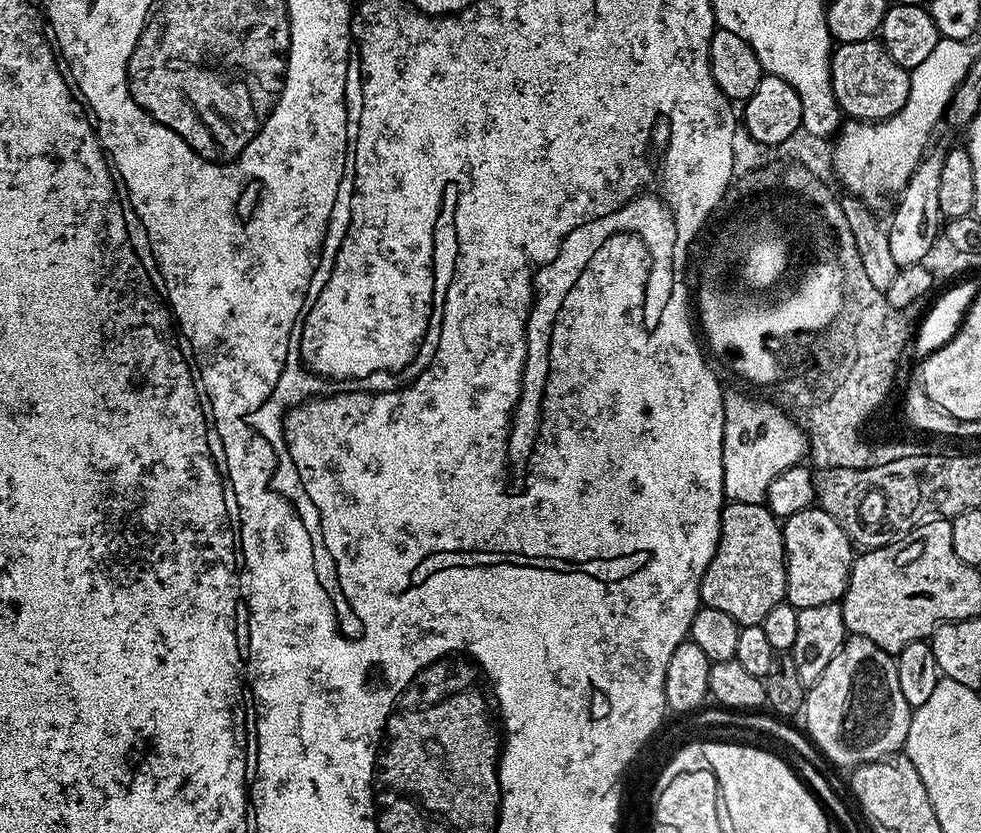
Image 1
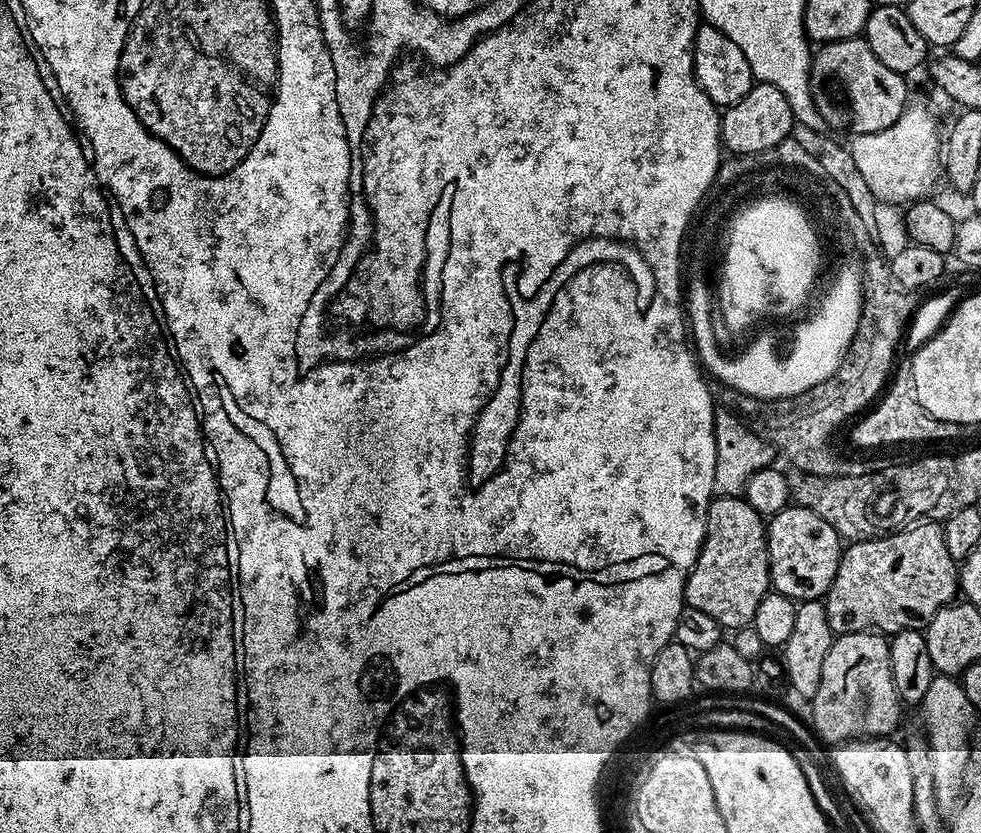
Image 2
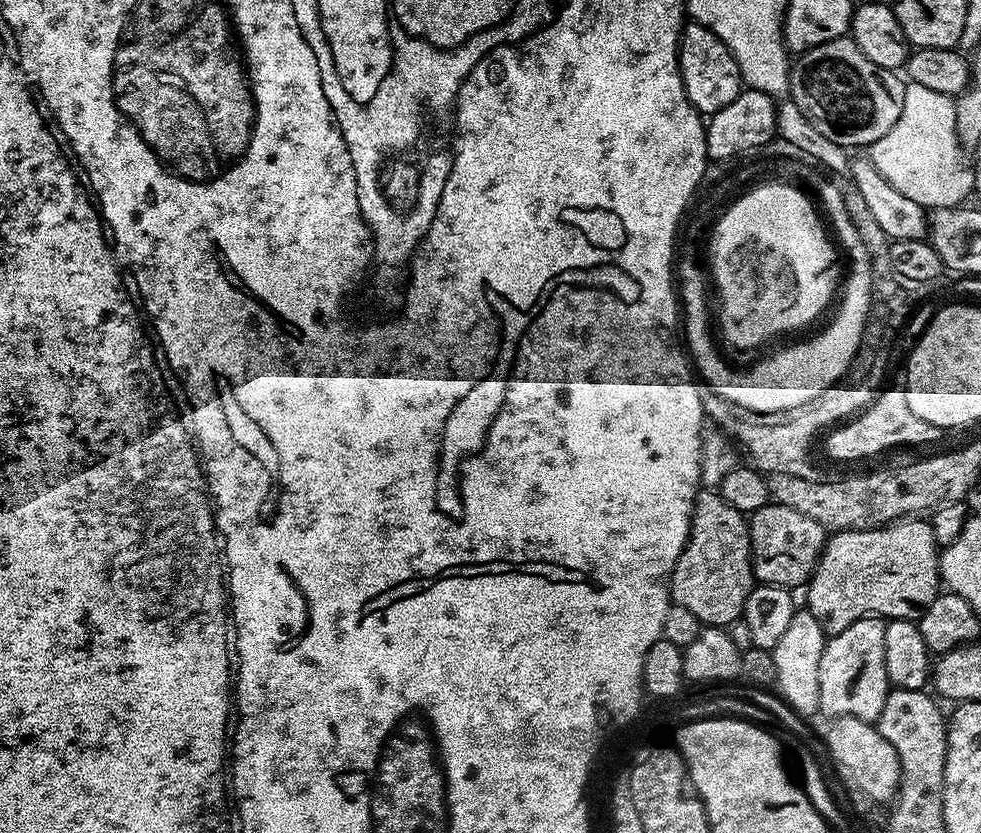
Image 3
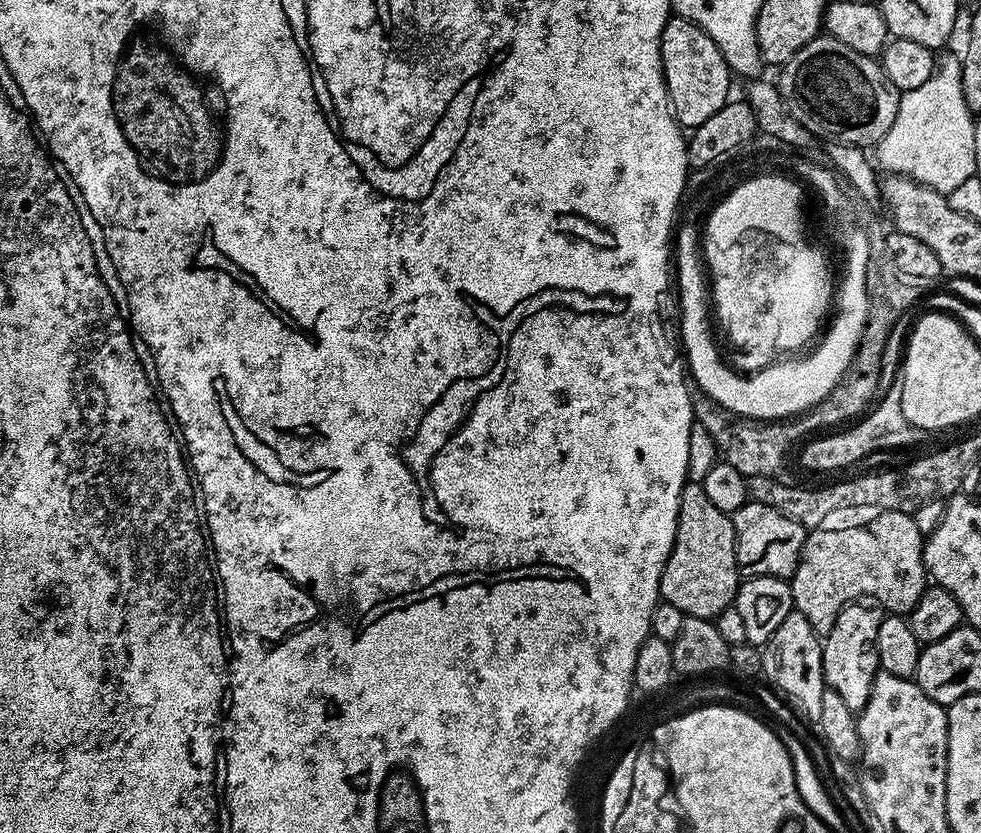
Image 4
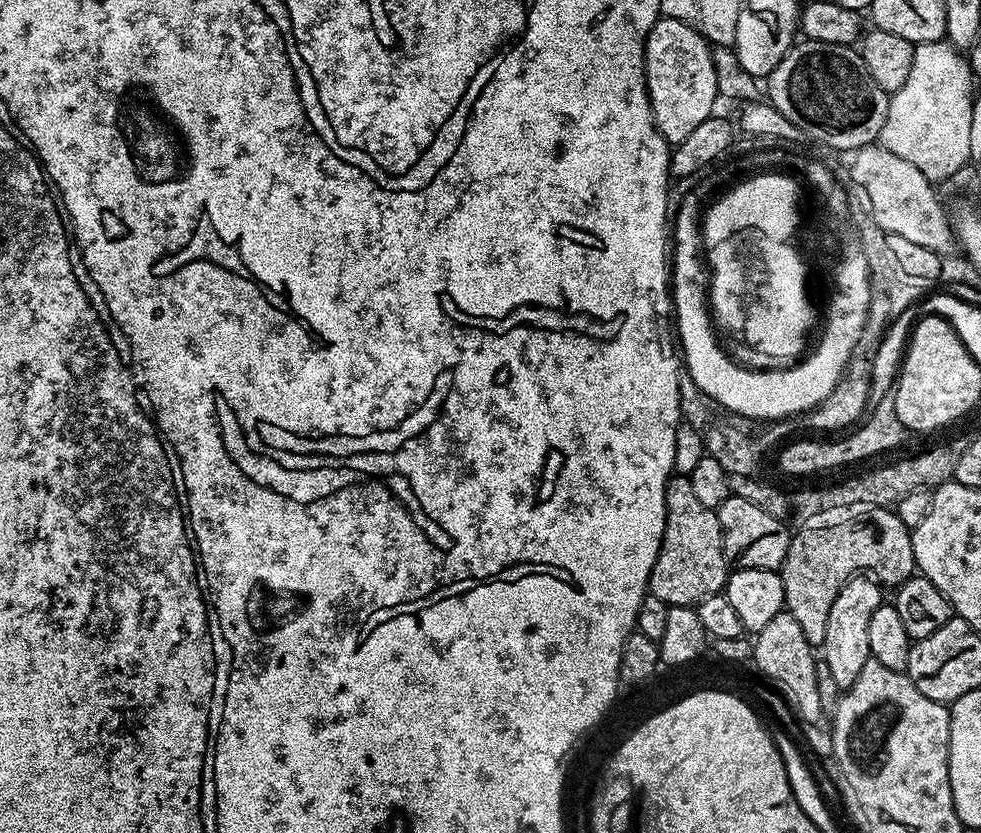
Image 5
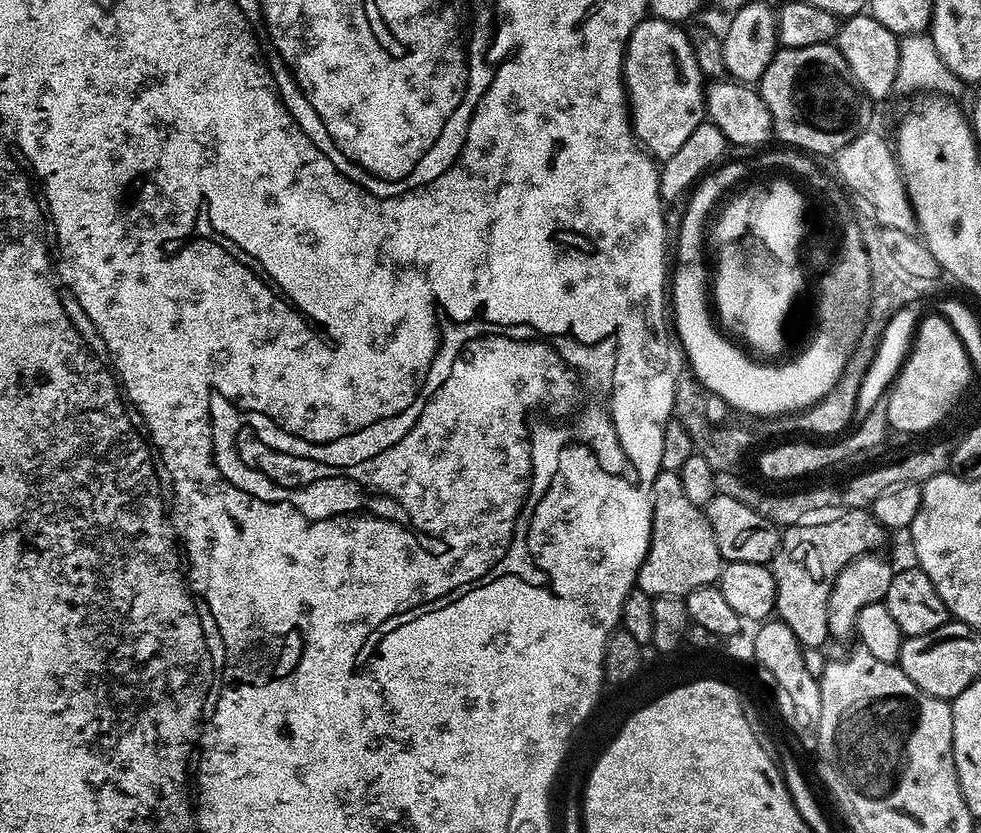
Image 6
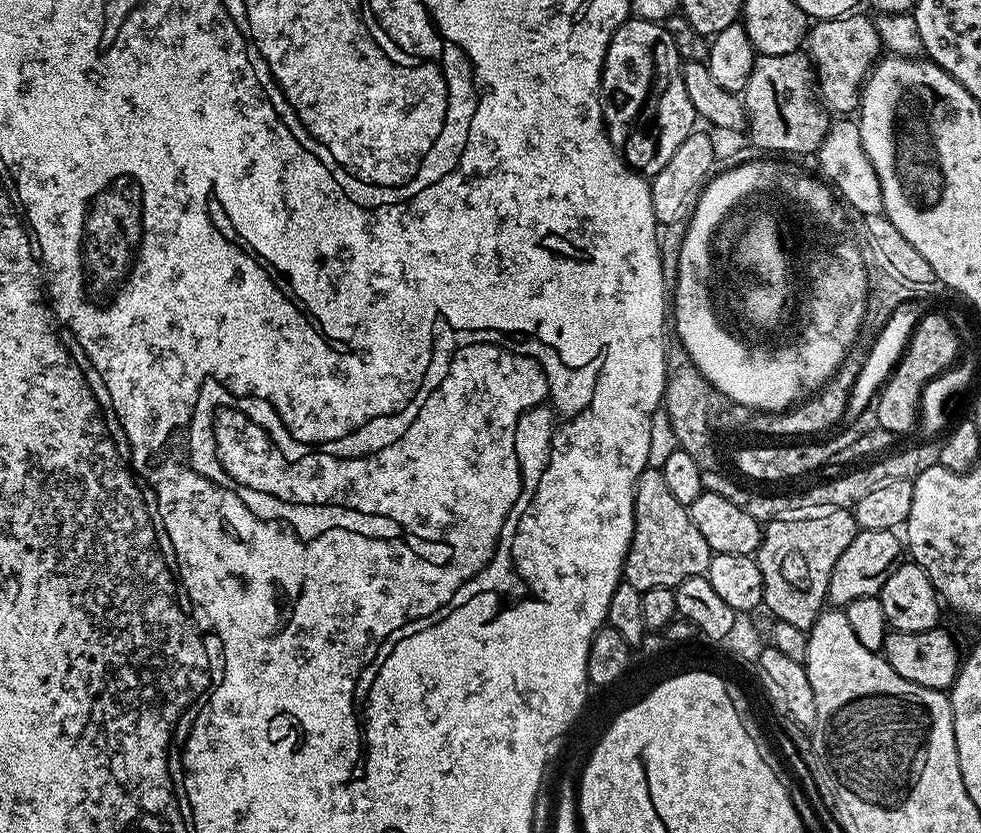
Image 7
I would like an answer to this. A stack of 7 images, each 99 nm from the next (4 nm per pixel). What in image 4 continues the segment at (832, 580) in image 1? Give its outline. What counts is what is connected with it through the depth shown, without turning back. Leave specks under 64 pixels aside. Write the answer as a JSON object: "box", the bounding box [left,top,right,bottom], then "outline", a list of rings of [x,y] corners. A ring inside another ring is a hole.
{"box":[731,499,806,580],"outline":[[[749,499],[736,512],[731,513],[736,535],[736,566],[741,577],[777,576],[780,580],[788,580],[800,561],[806,529],[794,518],[786,518],[786,514],[778,514],[774,506],[766,506],[762,502]]]}

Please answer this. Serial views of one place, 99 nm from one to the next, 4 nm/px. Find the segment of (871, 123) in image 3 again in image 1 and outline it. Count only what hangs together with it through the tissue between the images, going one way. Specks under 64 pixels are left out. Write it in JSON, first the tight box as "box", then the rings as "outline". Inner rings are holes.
{"box":[830,38,912,122],"outline":[[[876,38],[849,44],[837,43],[832,53],[830,78],[832,93],[841,113],[848,120],[865,122],[885,120],[898,114],[898,110],[906,106],[912,81],[909,69],[898,66],[898,62],[890,58],[884,45]]]}

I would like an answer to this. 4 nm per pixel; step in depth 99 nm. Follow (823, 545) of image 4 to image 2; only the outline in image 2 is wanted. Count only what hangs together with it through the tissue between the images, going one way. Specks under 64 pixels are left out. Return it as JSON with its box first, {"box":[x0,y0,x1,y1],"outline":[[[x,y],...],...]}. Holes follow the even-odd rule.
{"box":[823,522,959,636],"outline":[[[917,522],[887,536],[849,543],[840,553],[838,574],[823,601],[830,630],[836,636],[869,630],[895,634],[907,628],[923,629],[932,621],[934,614],[938,614],[938,610],[957,599],[959,592],[958,561],[950,558],[950,550],[946,550],[943,527],[936,522]]]}

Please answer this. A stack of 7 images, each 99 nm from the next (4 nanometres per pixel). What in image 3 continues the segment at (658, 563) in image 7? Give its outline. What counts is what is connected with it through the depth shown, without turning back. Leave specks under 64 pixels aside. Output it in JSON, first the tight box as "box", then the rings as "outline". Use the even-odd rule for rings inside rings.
{"box":[670,490,752,626],"outline":[[[701,490],[692,507],[688,541],[672,571],[670,600],[686,606],[704,626],[731,626],[741,619],[746,598],[752,593],[752,543],[745,513],[720,497],[719,491]]]}

